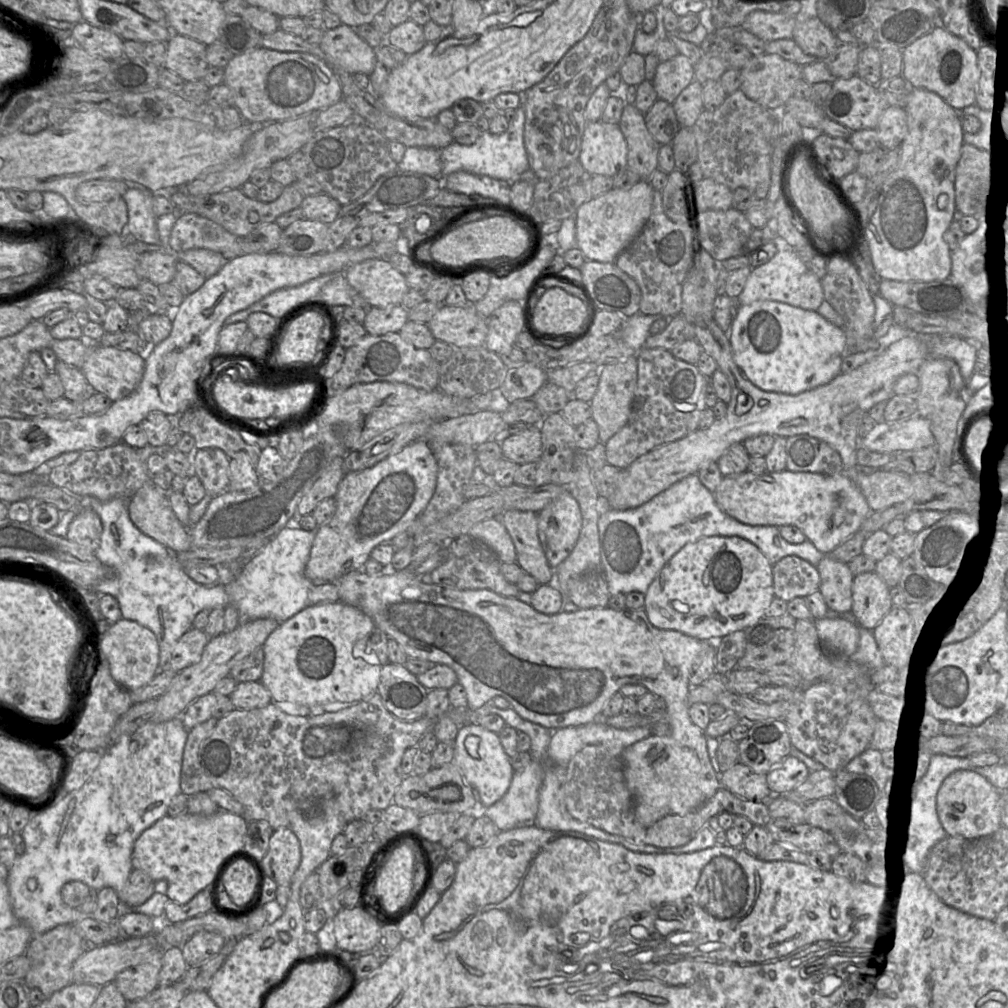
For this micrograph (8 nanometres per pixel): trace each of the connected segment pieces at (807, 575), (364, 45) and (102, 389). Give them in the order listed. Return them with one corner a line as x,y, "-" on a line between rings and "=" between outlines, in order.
786,556
773,565
774,597
786,602
819,590
816,566
797,556
=
348,25
324,31
320,47
333,69
343,69
350,74
372,74
376,65
375,49
=
93,343
80,369
93,391
105,394
114,402
127,397
137,388
144,367
145,354

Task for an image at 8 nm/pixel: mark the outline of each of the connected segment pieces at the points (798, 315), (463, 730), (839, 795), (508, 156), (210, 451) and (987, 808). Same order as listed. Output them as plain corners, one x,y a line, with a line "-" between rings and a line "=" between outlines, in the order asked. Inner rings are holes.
756,301
748,305
741,305
735,310
728,338
733,351
733,359
743,375
759,389
780,394
797,395
802,392
825,385
841,373
843,358
847,355
847,338
842,328
834,326
818,312
804,310
777,301
=
466,723
460,726
453,745
453,764
457,766
466,783
473,789
478,808
482,811
483,808
487,808
500,800
510,787
514,769
511,759
501,745
498,733
492,732
477,723
-
470,735
481,738
476,758
471,756
465,747
465,740
=
839,770
836,772
835,793
833,797
843,811
860,820
869,811
873,811
876,804
876,783
866,774
858,774
=
523,107
513,113
507,130
502,134
492,134
484,131
478,140
472,145
462,145
453,142
441,149
442,178
457,171
465,171
476,175
484,175
492,178
514,183
526,180
535,184
539,179
528,167
528,156
524,145
525,114
=
219,448
196,449
191,455
192,472
200,479
206,494
214,497
229,486
230,458
=
957,770
943,781
938,791
937,814
948,836
975,839
991,835
1002,826
999,790
976,772

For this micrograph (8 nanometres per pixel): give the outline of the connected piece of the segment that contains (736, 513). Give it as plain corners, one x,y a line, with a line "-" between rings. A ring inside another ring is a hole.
783,470
756,475
745,471
724,477
714,495
720,508
741,523
753,526
796,526
804,533
806,540
824,555
829,555
859,531
862,522
870,514
862,494
846,473
825,475
-
836,507
844,510
844,520
838,527
831,528
830,518

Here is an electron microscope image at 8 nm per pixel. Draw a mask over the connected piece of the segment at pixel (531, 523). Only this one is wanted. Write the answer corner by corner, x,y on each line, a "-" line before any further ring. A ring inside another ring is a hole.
507,510
497,517
515,546
516,563
533,576
539,585
548,584
554,569
550,567
538,536
538,513

